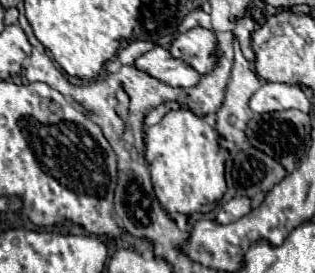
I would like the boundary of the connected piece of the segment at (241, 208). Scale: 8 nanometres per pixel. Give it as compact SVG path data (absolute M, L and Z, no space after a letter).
M238 195L234 199L230 199L216 215L216 221L218 223L232 223L244 215L248 215L248 211L252 211L252 205L250 205L250 199L244 197L244 195Z

